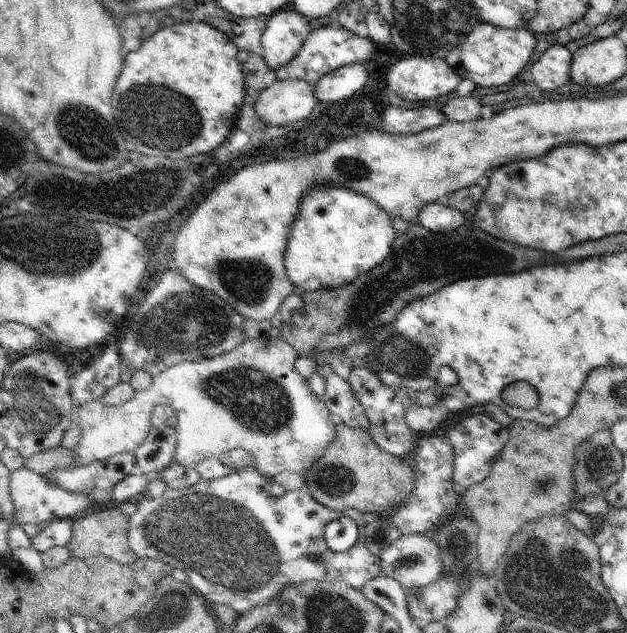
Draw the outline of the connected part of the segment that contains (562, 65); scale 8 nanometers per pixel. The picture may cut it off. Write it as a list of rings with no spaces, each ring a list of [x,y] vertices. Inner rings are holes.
[[[554,45],[537,63],[529,66],[529,72],[541,90],[553,90],[569,82],[572,58],[573,55],[565,46]]]

